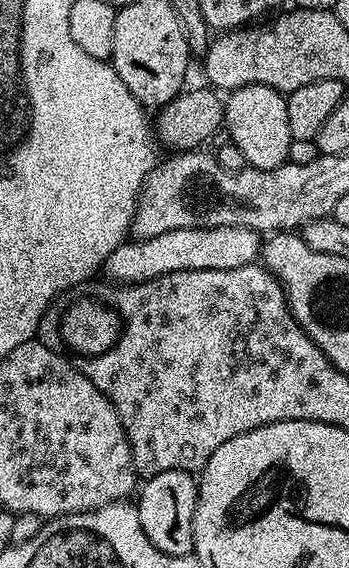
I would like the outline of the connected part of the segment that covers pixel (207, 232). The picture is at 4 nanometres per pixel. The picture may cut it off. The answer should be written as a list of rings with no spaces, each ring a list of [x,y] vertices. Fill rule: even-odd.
[[[219,225],[218,227],[192,227],[171,229],[171,233],[159,233],[159,237],[126,241],[105,260],[104,270],[114,284],[146,283],[160,275],[179,273],[191,269],[239,269],[249,263],[257,263],[263,239],[260,234],[246,227]]]

